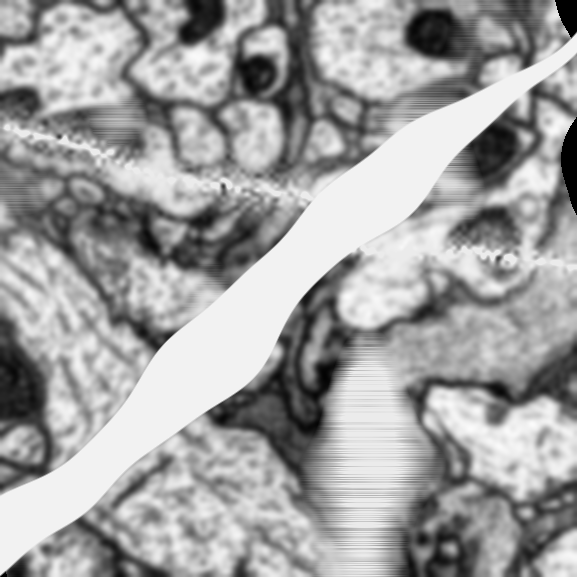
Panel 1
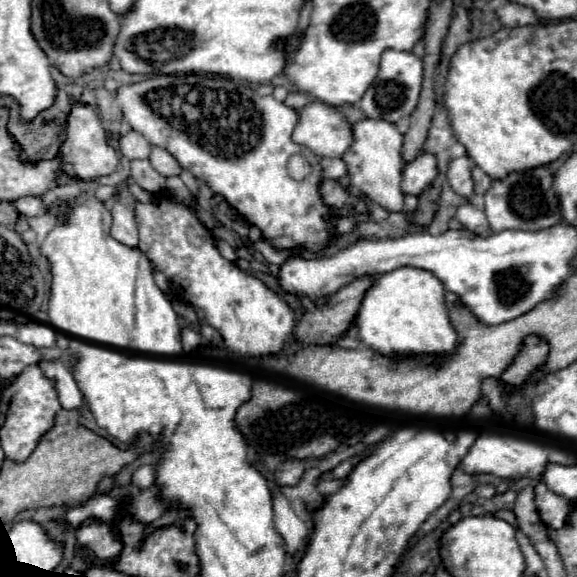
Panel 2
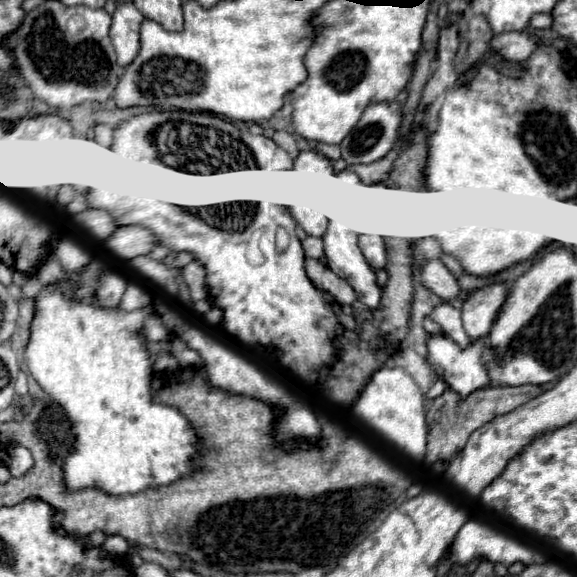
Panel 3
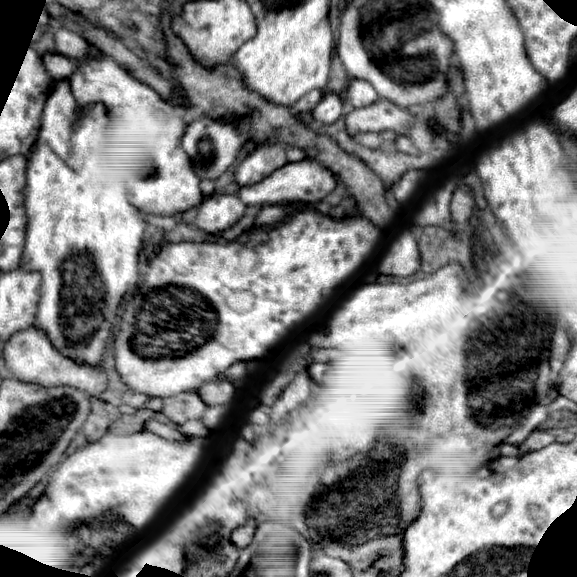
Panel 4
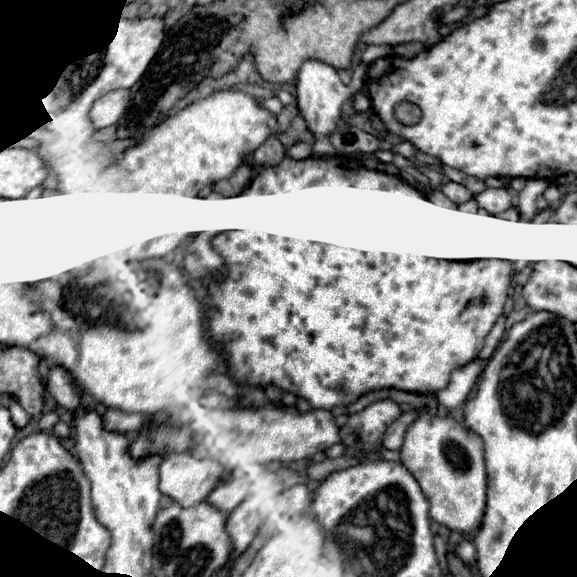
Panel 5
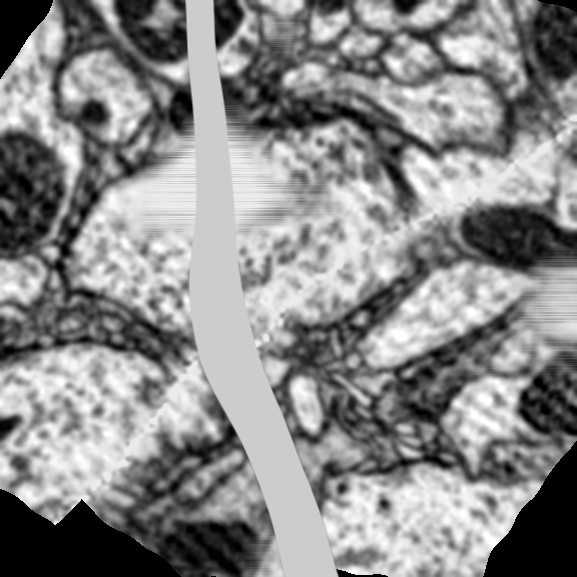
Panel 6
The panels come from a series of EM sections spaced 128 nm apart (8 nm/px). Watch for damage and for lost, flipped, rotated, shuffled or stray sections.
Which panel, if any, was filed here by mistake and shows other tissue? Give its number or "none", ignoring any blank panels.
none

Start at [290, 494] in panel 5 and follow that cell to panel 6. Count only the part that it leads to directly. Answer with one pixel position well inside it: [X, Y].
[270, 29]

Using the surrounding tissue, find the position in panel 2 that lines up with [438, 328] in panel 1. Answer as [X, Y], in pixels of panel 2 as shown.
[428, 347]

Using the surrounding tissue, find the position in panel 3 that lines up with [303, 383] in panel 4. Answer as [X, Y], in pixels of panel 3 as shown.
[162, 348]

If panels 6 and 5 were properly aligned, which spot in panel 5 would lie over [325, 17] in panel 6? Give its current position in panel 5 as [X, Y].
[241, 530]

